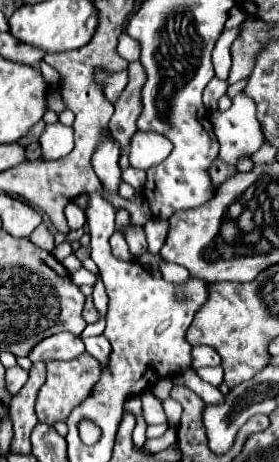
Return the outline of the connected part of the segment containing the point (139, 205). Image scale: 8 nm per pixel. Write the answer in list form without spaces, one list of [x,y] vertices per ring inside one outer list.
[[[117,194],[117,196],[113,196],[113,206],[115,206],[115,208],[125,208],[125,210],[129,210],[131,222],[133,222],[135,226],[143,226],[147,220],[151,220],[151,216],[149,216],[149,204],[145,204],[143,196],[137,196],[135,200],[125,200],[125,198],[121,198],[121,196]]]

